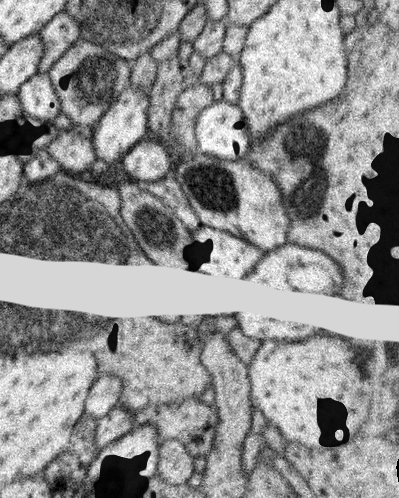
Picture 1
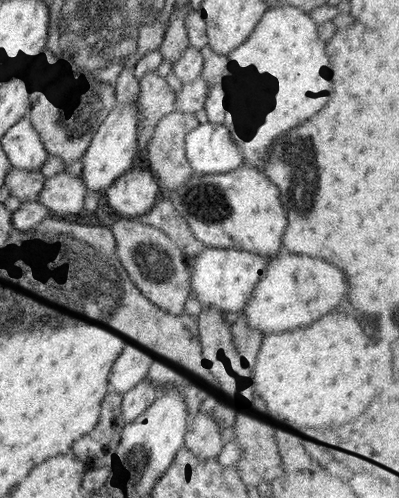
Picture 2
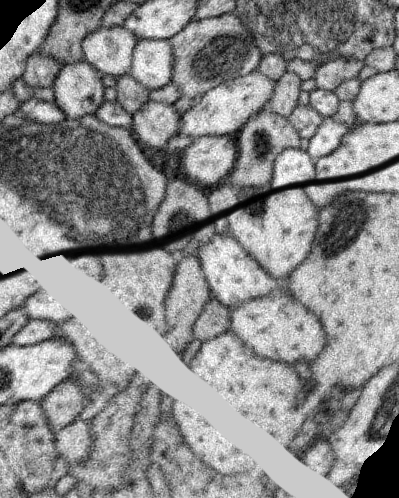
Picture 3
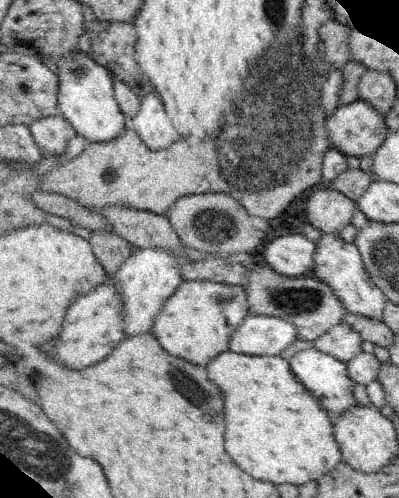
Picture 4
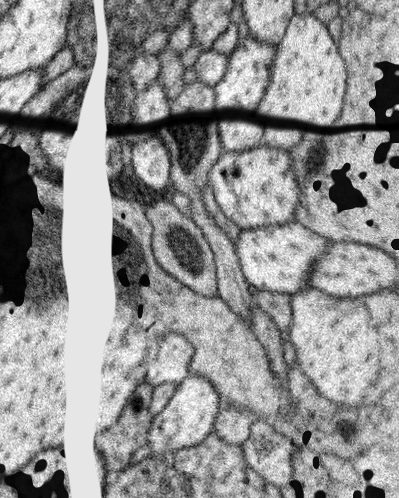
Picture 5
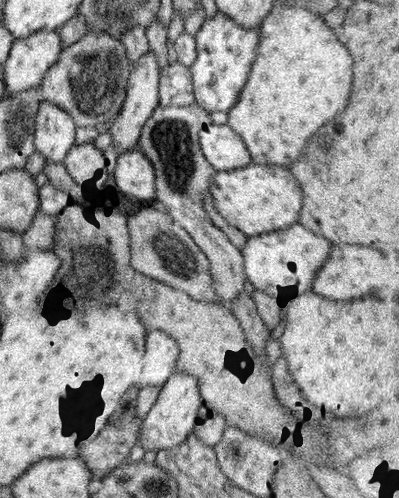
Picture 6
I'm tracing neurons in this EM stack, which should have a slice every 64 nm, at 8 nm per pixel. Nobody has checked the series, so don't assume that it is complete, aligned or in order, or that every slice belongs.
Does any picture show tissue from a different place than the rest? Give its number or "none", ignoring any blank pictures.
none

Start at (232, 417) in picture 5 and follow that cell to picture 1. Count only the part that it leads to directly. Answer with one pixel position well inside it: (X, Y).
(175, 464)

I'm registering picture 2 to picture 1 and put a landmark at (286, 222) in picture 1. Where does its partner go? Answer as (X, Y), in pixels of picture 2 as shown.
(280, 227)

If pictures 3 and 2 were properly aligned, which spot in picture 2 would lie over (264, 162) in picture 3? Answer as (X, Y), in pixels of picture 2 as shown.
(181, 162)

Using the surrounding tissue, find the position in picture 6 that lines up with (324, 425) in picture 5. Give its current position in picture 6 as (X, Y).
(309, 435)

